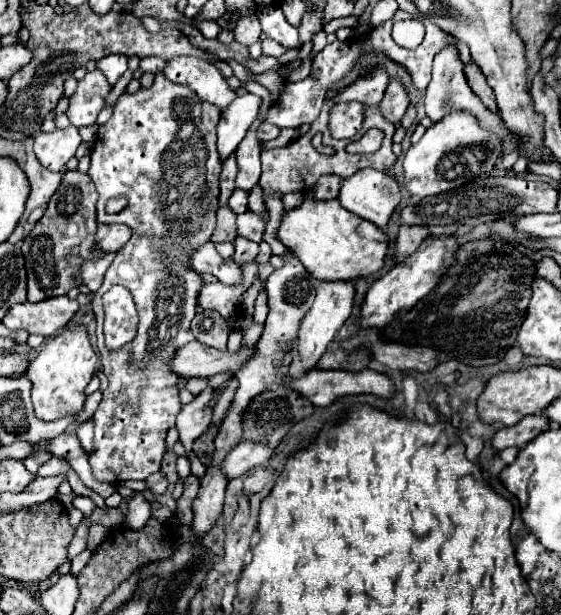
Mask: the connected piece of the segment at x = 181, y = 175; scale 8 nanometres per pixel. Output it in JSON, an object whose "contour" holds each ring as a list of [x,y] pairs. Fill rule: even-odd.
{"contour":[[[155,74],[155,82],[151,88],[147,90],[137,90],[135,94],[121,94],[119,96],[119,102],[115,106],[115,114],[113,118],[99,126],[99,132],[97,132],[97,140],[95,140],[95,146],[93,146],[93,152],[91,152],[91,168],[89,168],[89,176],[93,180],[93,184],[97,186],[97,192],[99,192],[99,200],[97,200],[97,222],[99,224],[125,224],[131,228],[131,240],[117,252],[115,260],[111,262],[107,274],[105,274],[105,280],[103,280],[103,286],[93,294],[93,312],[95,312],[95,320],[97,320],[97,348],[99,348],[99,354],[105,354],[105,362],[103,362],[103,374],[107,376],[109,380],[109,386],[107,390],[103,392],[103,400],[93,416],[95,420],[95,438],[93,438],[93,446],[95,450],[89,454],[89,464],[91,464],[91,470],[93,470],[93,478],[97,482],[119,482],[119,480],[145,480],[149,474],[153,472],[159,472],[161,468],[161,458],[165,454],[165,436],[167,436],[167,430],[175,426],[175,416],[177,412],[181,410],[181,400],[179,400],[179,388],[177,388],[177,380],[179,376],[171,372],[169,368],[169,360],[175,356],[175,352],[179,348],[183,348],[187,342],[195,340],[193,334],[189,332],[189,324],[193,320],[193,316],[197,314],[197,298],[199,298],[199,290],[203,286],[203,280],[201,280],[201,272],[193,270],[189,260],[191,260],[191,254],[209,242],[213,230],[215,230],[215,222],[217,222],[217,208],[219,208],[219,174],[221,174],[221,156],[217,152],[217,122],[219,122],[219,116],[221,116],[221,108],[211,104],[211,102],[205,102],[201,100],[199,96],[195,96],[187,86],[183,84],[175,84],[175,82],[169,82],[167,78],[163,78],[163,74]],[[115,196],[127,196],[129,204],[125,210],[117,212],[117,214],[107,214],[105,210],[105,204],[109,198],[115,198]],[[113,284],[121,284],[121,286],[127,286],[133,296],[135,296],[135,302],[137,302],[137,312],[139,312],[139,332],[137,332],[137,338],[133,342],[129,342],[123,350],[117,350],[117,352],[111,352],[107,350],[107,346],[103,344],[103,306],[101,306],[101,296],[113,286]]]}

